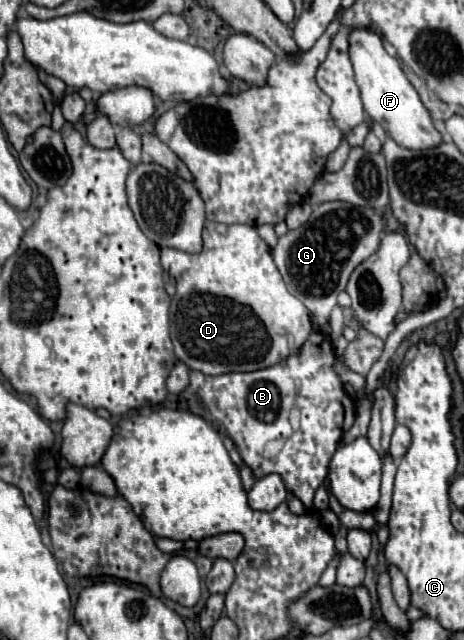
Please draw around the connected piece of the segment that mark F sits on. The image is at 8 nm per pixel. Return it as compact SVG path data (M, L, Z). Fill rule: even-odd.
M353 28L349 32L349 58L355 72L355 82L361 90L361 100L373 122L381 124L397 144L403 148L433 148L443 142L443 136L435 130L427 108L421 104L415 88L405 78L401 64L389 56L383 48L383 40L369 28Z

